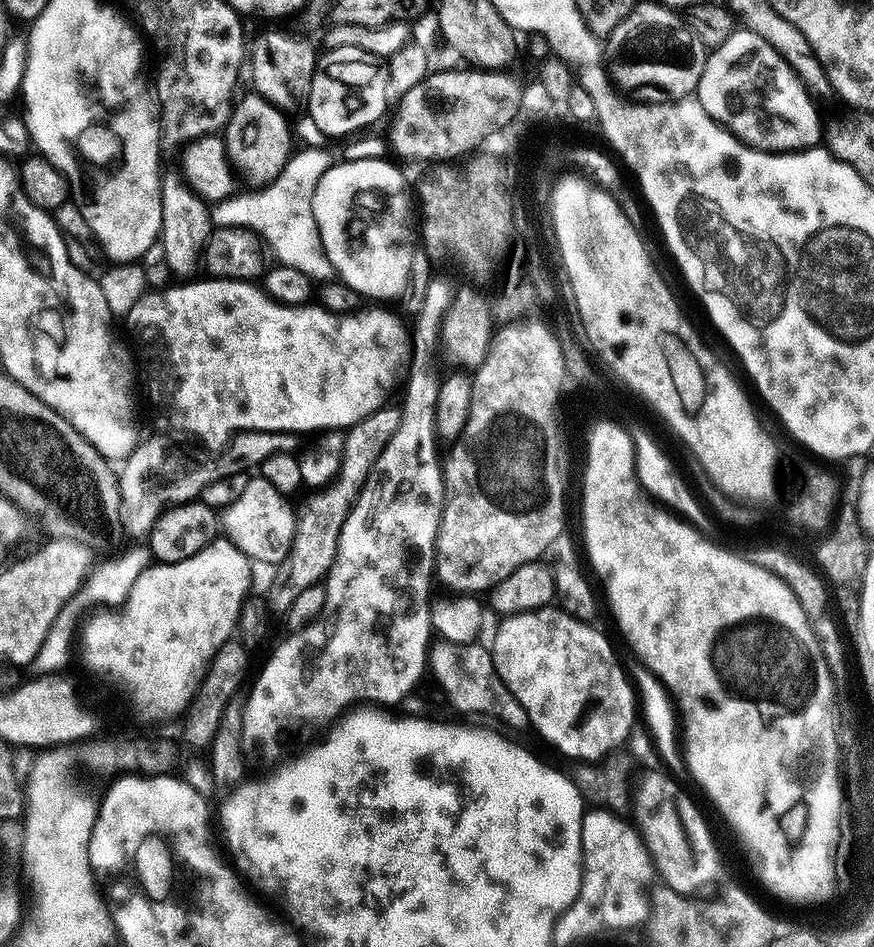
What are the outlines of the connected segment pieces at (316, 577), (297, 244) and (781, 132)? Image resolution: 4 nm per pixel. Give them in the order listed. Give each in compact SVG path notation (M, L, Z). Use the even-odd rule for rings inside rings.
M381 406L376 412L362 417L347 429L348 437L342 441L344 458L339 476L334 483L312 494L308 505L299 509L292 549L275 569L276 577L272 580L272 589L268 596L266 595L266 603L273 613L287 613L294 598L298 598L298 594L302 594L302 590L306 590L310 585L320 584L326 570L336 561L340 531L346 522L348 511L355 504L368 471L374 466L374 462L378 462L378 454L382 454L382 450L386 450L386 442L394 438L394 430L398 430L399 421L399 407Z
M324 148L293 151L284 169L273 180L267 181L261 192L254 193L252 200L241 202L240 213L235 220L240 226L248 226L252 220L251 231L276 251L275 259L286 266L294 266L294 270L302 270L302 274L314 282L328 282L334 276L314 214L314 194L318 190L318 182L322 182L326 170L333 166L334 160Z
M734 30L730 34L730 38L726 38L726 42L722 42L722 46L711 49L707 53L704 61L704 73L702 78L698 82L694 93L695 99L699 100L701 106L706 110L706 114L710 114L712 120L717 120L720 124L723 124L732 135L737 136L742 143L747 144L750 148L758 148L762 152L779 152L781 150L803 150L816 145L819 145L822 140L822 132L820 136L820 116L816 113L816 107L818 107L817 101L808 93L804 88L804 83L800 81L800 78L791 65L788 64L786 58L782 56L780 51L777 50L766 40L758 34L747 30Z

